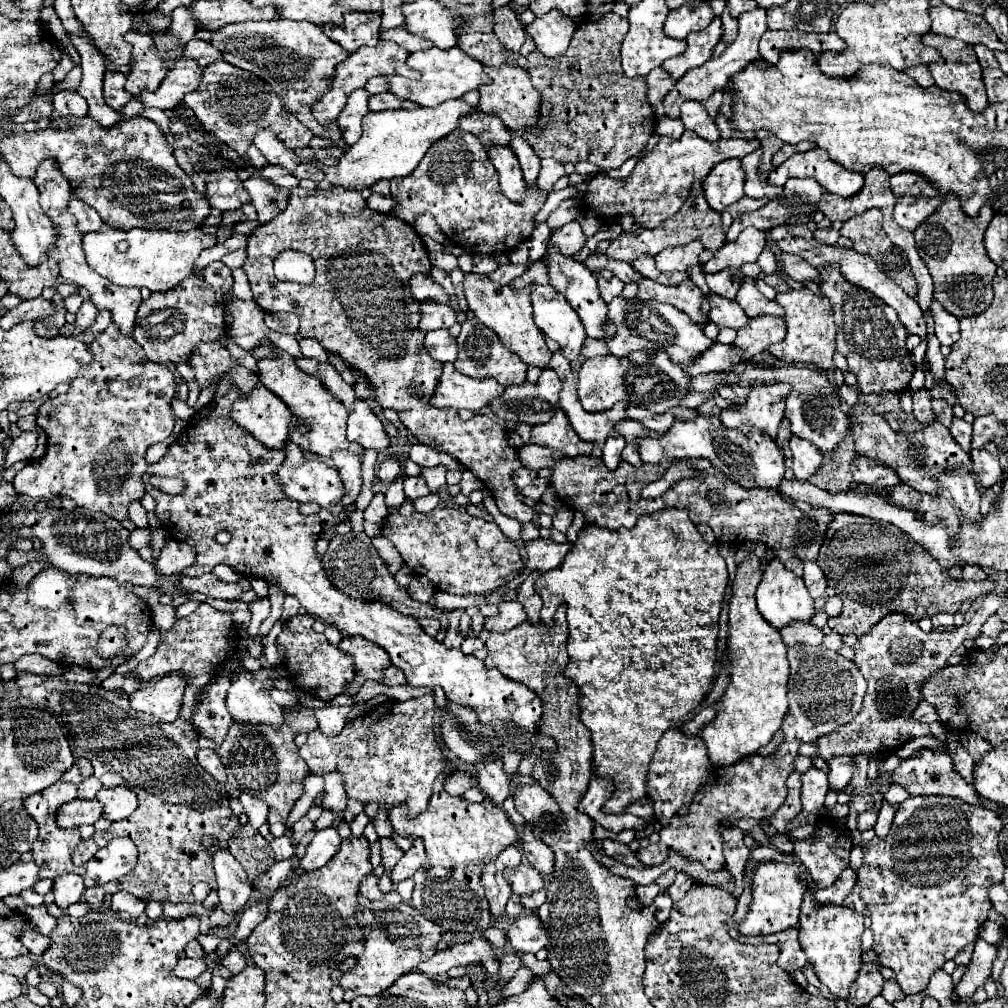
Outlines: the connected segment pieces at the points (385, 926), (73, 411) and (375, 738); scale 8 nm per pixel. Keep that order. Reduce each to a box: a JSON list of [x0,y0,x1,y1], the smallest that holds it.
[[340,901,442,1001],[14,325,176,521],[300,693,456,817]]

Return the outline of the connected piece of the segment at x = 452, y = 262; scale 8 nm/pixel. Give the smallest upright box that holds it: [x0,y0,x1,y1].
[430,253,458,271]

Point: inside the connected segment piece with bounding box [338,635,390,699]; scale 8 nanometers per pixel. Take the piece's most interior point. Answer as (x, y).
(369, 658)

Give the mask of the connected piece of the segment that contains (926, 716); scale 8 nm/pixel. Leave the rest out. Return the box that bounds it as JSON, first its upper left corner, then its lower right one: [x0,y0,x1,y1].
[914,701,940,723]

